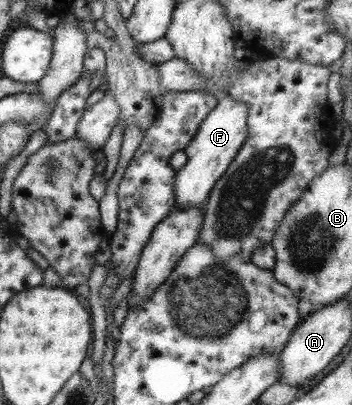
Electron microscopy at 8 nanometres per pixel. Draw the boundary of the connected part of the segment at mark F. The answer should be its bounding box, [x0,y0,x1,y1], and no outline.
[173,94,247,209]

